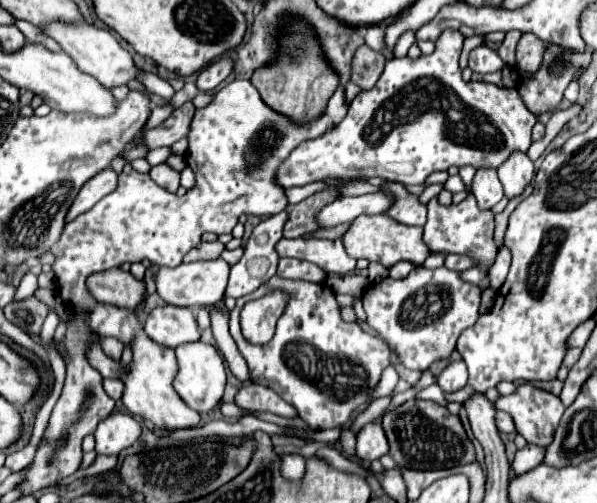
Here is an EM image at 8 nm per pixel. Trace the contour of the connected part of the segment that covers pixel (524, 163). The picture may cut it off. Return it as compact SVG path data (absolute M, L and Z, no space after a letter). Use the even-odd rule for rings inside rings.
M514 153L500 169L498 169L498 179L504 187L504 195L508 199L514 199L524 193L524 189L532 183L534 177L534 163L522 155Z

